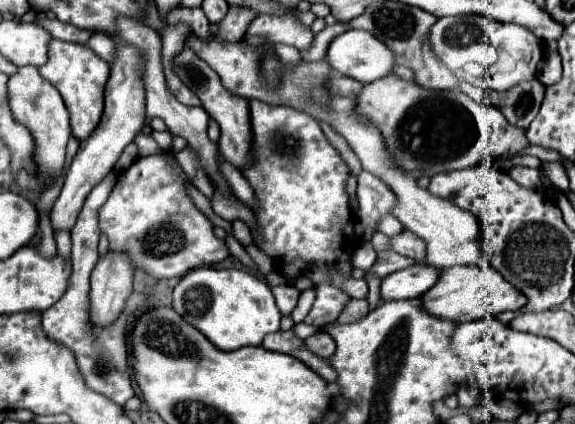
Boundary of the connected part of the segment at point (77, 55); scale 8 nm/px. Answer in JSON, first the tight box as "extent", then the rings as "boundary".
{"extent":[39,40,109,142],"boundary":[[[61,40],[49,42],[49,60],[39,68],[39,74],[47,78],[63,96],[65,106],[71,114],[71,132],[73,136],[83,142],[97,126],[103,114],[103,90],[109,78],[109,64],[99,58],[91,48]]]}

